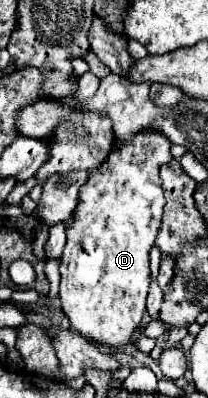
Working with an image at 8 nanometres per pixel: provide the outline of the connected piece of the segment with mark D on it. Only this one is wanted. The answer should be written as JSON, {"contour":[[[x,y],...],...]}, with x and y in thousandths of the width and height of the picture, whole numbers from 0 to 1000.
{"contour":[[[683,329],[606,364],[548,364],[510,410],[481,415],[462,435],[433,440],[423,460],[385,475],[385,510],[365,520],[365,555],[317,575],[327,606],[298,636],[288,666],[288,756],[298,781],[327,796],[346,832],[394,847],[567,877],[615,867],[663,832],[663,812],[702,786],[702,741],[721,726],[721,671],[712,636],[750,606],[779,560],[779,455],[760,425],[827,399],[817,354],[760,329]]]}

